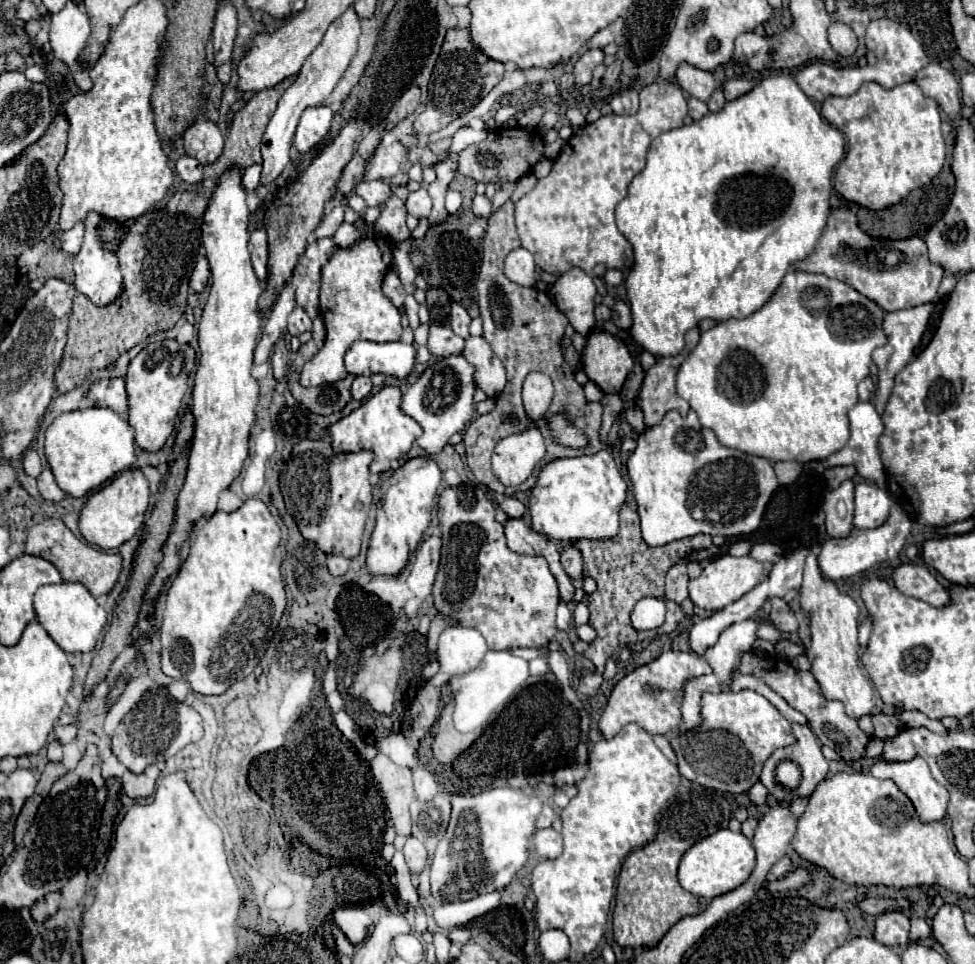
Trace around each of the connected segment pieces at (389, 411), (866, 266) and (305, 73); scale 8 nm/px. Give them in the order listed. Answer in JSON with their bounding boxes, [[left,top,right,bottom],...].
[[329,385,421,473],[791,207,945,311],[261,5,361,185]]

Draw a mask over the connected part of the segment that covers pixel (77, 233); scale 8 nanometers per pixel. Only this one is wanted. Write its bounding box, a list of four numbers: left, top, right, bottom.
[61,223,83,255]

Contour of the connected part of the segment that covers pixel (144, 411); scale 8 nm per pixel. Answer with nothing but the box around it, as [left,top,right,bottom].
[127,339,195,451]

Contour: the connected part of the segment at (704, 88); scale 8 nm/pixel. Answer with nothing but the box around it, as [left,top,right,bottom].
[677,65,715,101]

